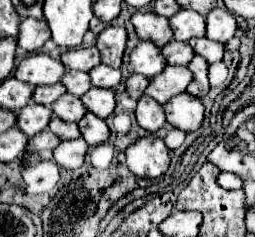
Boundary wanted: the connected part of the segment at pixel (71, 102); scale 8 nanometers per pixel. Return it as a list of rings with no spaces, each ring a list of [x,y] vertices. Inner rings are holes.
[[[64,93],[62,97],[58,97],[52,103],[52,113],[56,117],[60,117],[62,121],[80,121],[82,115],[86,113],[86,109],[84,109],[84,105],[80,103],[78,97]]]

